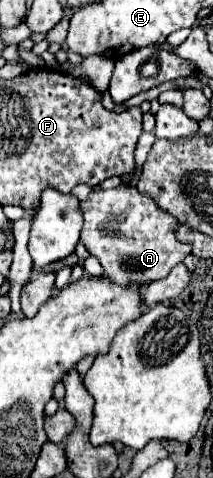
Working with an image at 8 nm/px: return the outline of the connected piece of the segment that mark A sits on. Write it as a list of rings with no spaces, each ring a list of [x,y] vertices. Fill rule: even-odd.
[[[127,185],[105,191],[91,191],[89,197],[81,201],[81,243],[91,255],[99,259],[101,267],[105,269],[105,277],[111,279],[111,283],[117,283],[121,287],[135,283],[143,287],[151,281],[167,277],[169,271],[175,265],[183,263],[183,259],[191,253],[191,245],[181,243],[175,235],[179,221],[151,201],[151,197]]]

